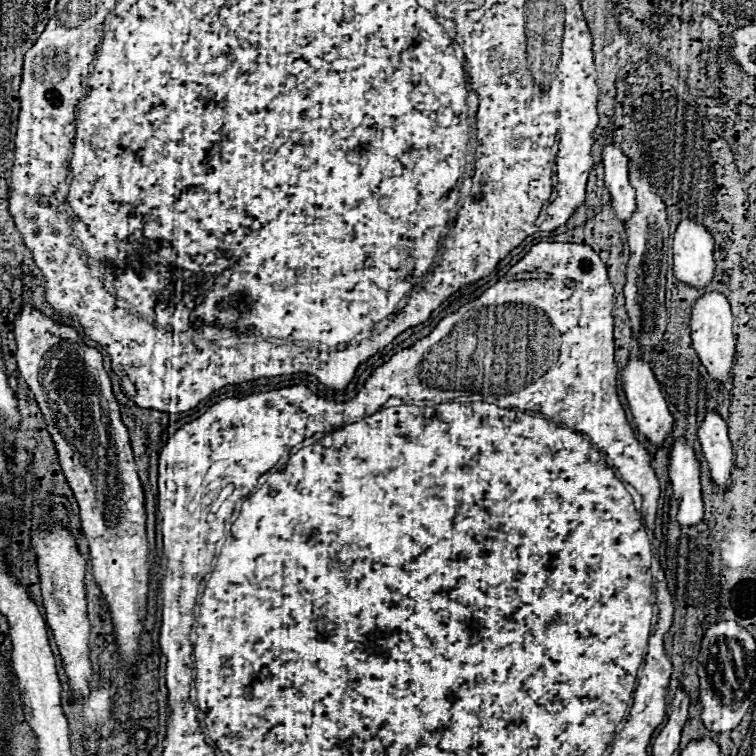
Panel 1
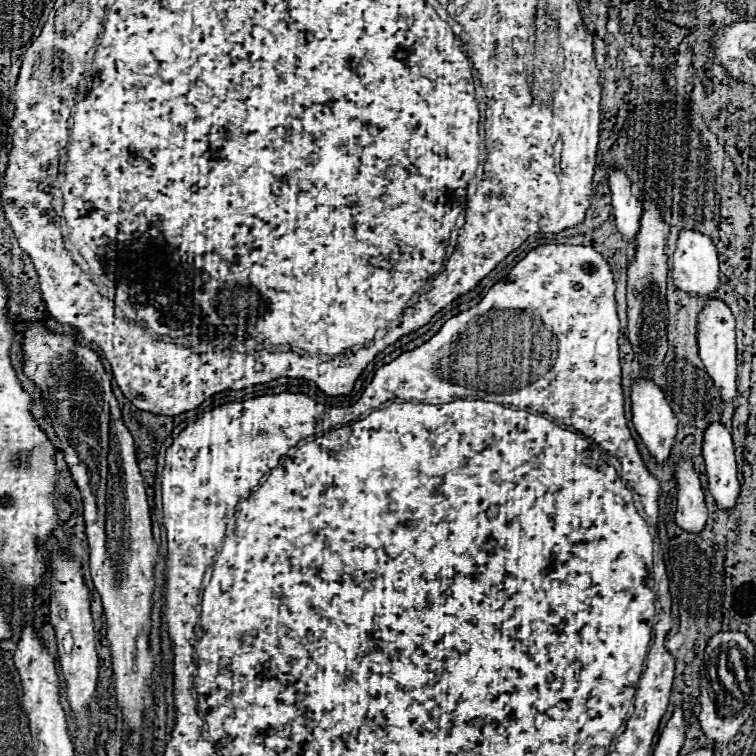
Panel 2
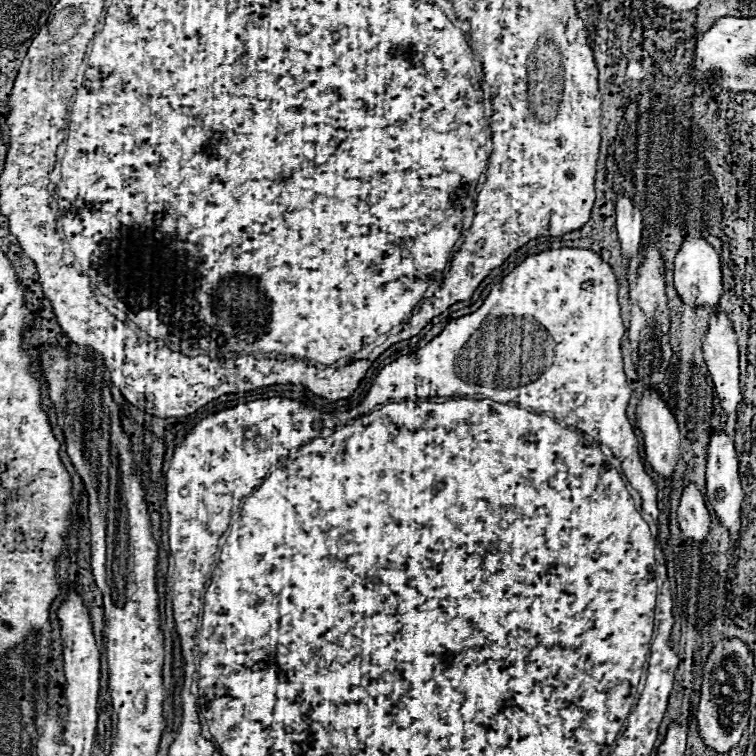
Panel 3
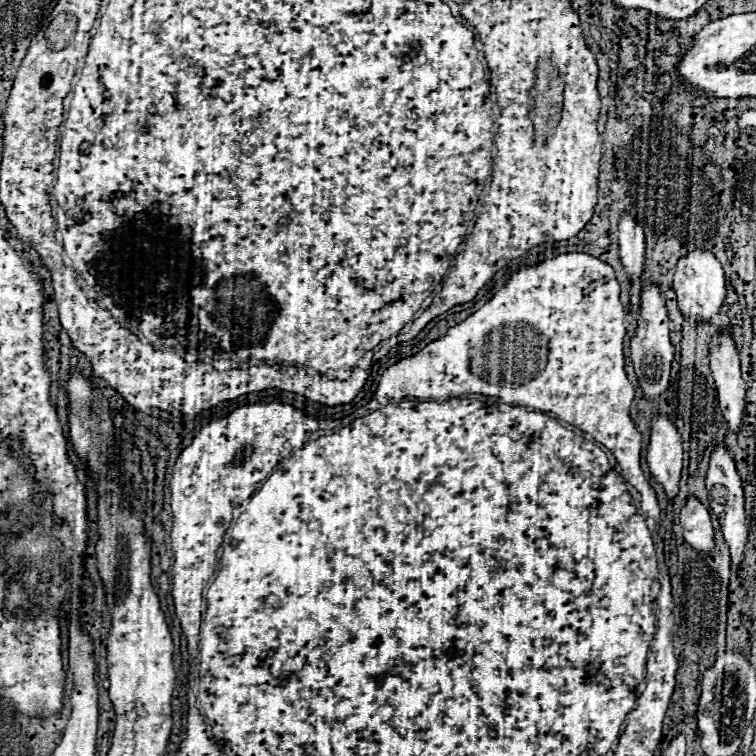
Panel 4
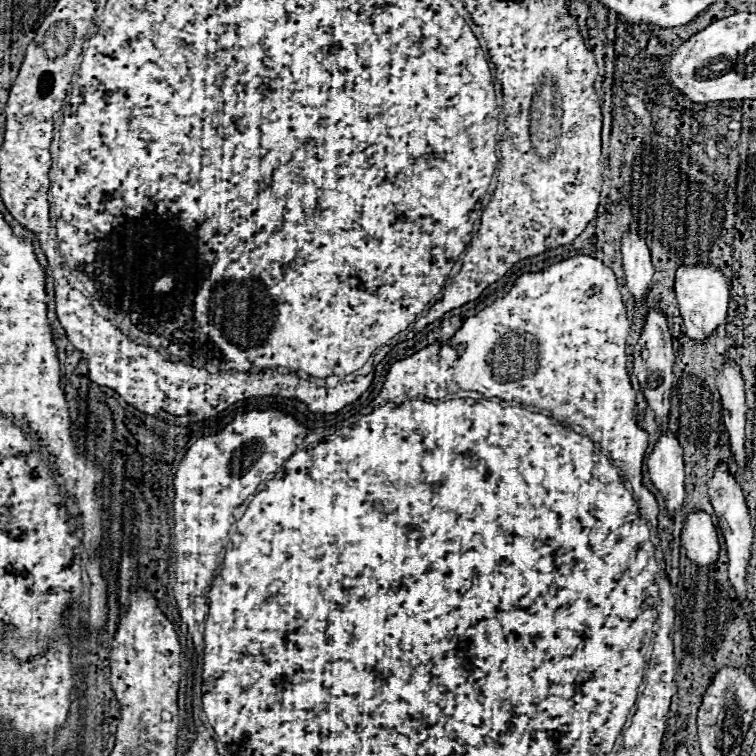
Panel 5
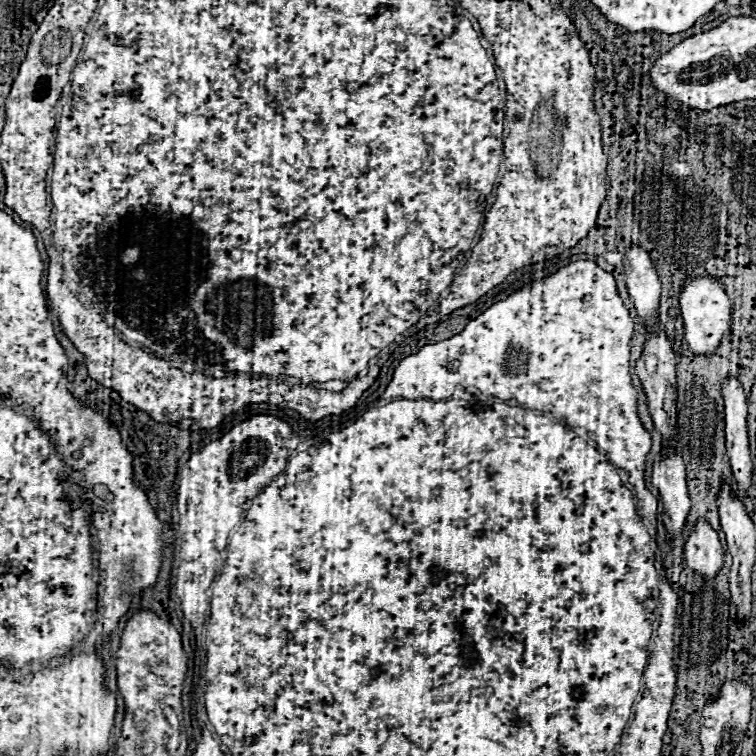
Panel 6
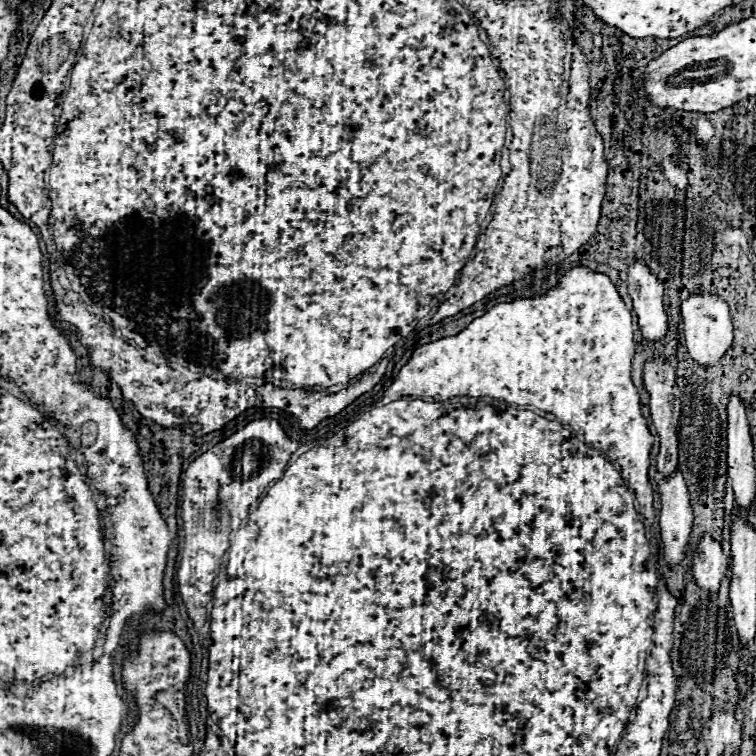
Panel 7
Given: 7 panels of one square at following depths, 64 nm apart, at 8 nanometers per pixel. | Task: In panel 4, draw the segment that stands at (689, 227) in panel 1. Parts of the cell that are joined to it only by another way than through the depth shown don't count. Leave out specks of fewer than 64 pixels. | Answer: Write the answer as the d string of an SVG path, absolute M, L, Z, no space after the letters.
M694 250L688 256L680 258L674 274L674 292L678 296L678 306L682 314L690 322L710 322L714 316L720 314L722 302L726 298L726 280L724 270L716 256L712 256L708 250Z

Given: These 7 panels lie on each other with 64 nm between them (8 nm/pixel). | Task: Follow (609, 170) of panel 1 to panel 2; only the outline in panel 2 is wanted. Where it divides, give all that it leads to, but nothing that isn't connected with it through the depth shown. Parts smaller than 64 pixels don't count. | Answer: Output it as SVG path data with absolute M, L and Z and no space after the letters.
M610 170L610 192L612 192L616 228L622 234L624 242L634 242L636 232L640 230L642 206L640 206L640 200L632 194L630 182L624 172Z

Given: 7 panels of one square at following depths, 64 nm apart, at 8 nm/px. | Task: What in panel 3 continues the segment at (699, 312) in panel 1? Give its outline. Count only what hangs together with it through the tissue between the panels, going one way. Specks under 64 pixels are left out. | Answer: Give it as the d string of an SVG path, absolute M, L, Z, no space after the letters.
M714 314L710 318L710 328L704 336L704 360L716 384L720 406L726 414L736 416L738 406L742 404L738 346L732 322L724 314Z

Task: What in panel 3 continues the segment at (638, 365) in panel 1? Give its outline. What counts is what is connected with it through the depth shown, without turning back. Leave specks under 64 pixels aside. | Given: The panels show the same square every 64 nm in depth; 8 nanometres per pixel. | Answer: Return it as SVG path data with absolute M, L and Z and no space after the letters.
M656 390L644 392L644 398L638 404L638 426L644 434L646 460L670 482L680 454L680 432L676 420Z

